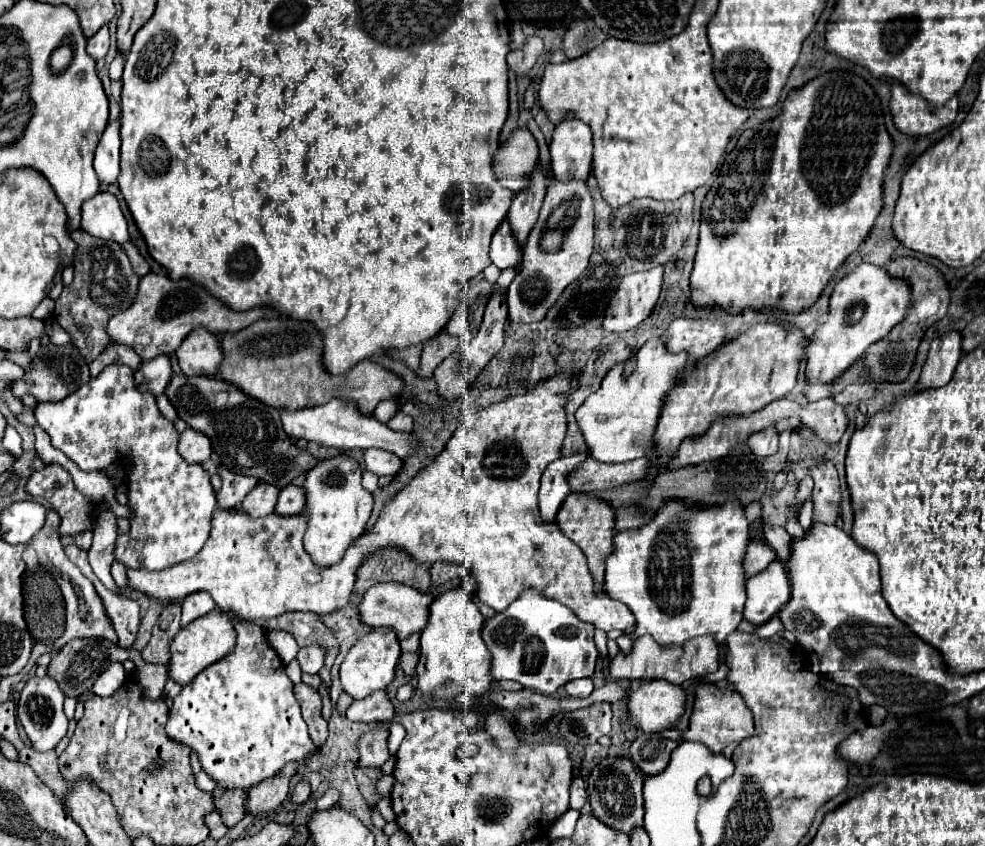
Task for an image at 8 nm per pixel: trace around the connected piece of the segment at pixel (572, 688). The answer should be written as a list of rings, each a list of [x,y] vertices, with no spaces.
[[[574,679],[570,683],[566,683],[564,691],[568,697],[574,697],[574,699],[584,699],[592,693],[592,679]]]

